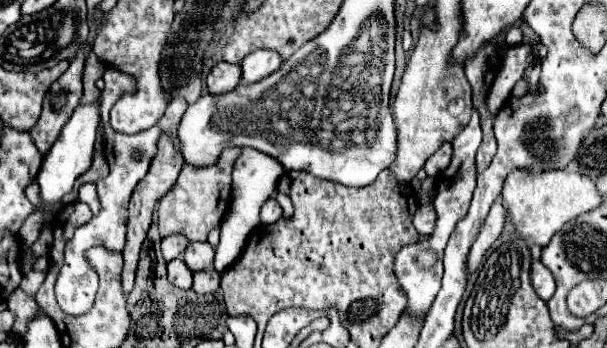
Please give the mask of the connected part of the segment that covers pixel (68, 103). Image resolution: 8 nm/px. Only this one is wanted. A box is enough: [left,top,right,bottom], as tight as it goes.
[29,45,91,155]

